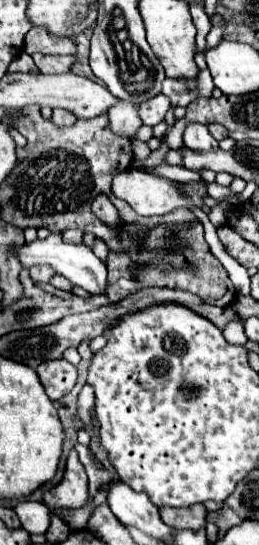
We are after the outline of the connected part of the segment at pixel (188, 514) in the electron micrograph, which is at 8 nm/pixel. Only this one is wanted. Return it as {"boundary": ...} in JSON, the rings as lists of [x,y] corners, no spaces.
{"boundary":[[[190,505],[190,507],[162,507],[160,509],[162,521],[176,529],[202,529],[206,525],[206,507],[204,505]]]}

